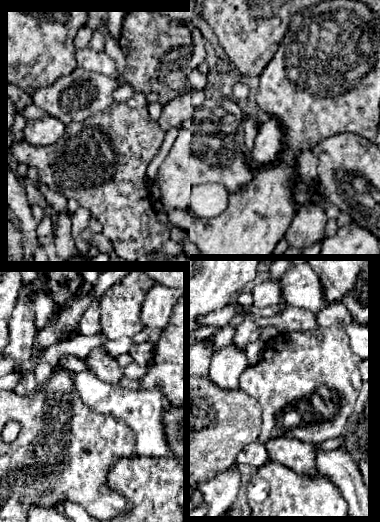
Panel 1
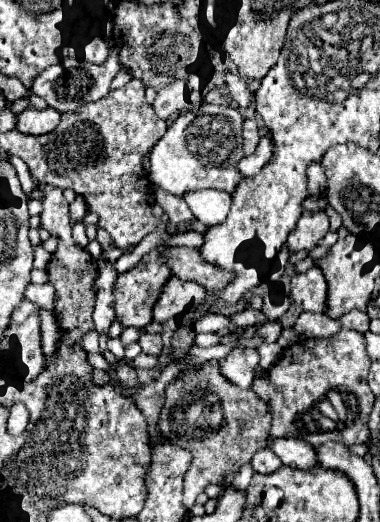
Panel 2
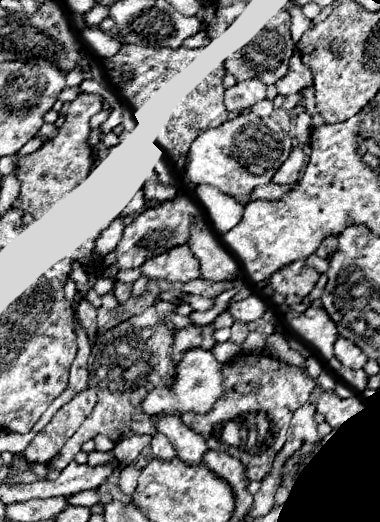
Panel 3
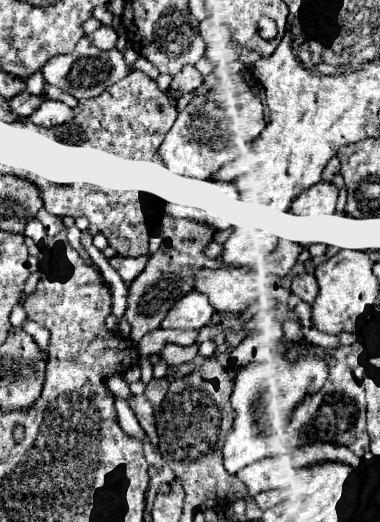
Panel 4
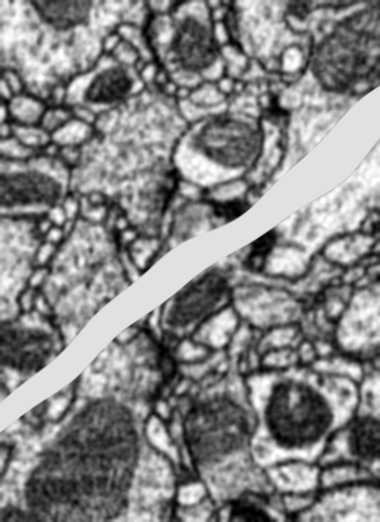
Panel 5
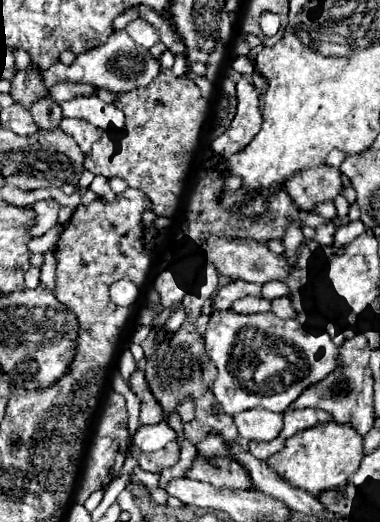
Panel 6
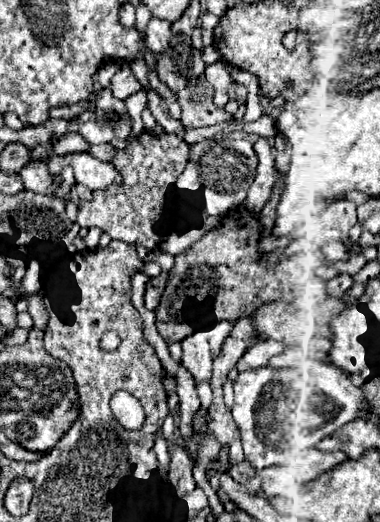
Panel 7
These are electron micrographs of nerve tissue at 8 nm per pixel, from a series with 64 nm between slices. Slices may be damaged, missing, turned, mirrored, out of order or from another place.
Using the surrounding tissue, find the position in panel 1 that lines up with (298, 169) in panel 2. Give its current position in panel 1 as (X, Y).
(297, 161)

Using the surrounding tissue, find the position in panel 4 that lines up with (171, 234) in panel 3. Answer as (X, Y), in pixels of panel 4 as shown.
(162, 291)

